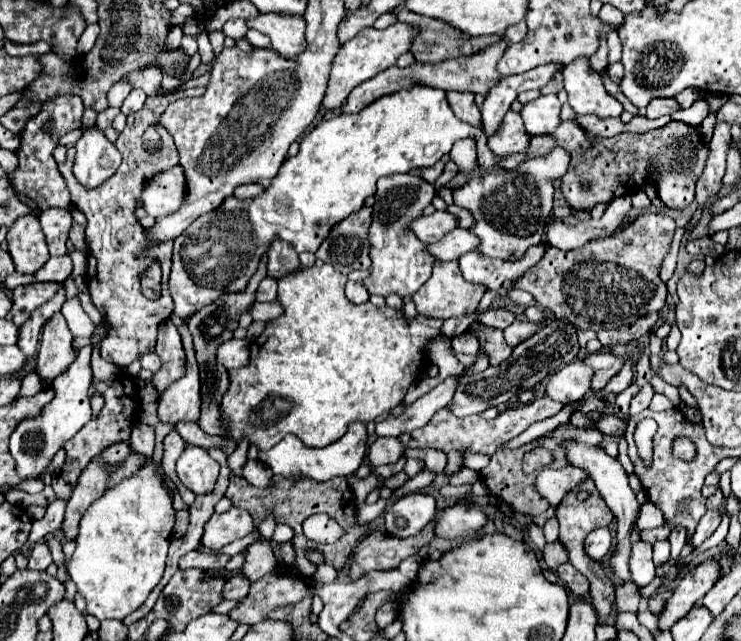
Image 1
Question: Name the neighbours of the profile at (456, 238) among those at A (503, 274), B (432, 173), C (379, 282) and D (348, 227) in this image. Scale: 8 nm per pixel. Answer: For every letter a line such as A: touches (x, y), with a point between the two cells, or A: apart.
A: touches (466, 253)
B: apart
C: touches (430, 253)
D: apart

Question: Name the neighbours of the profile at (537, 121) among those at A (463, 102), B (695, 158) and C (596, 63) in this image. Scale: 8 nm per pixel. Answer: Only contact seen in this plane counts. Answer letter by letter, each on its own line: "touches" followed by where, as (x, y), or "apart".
A: apart
B: touches (549, 132)
C: apart

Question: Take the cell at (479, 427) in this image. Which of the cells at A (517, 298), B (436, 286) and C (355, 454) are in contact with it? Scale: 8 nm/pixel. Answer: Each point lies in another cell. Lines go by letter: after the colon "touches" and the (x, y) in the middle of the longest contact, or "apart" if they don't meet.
A: apart
B: apart
C: apart

